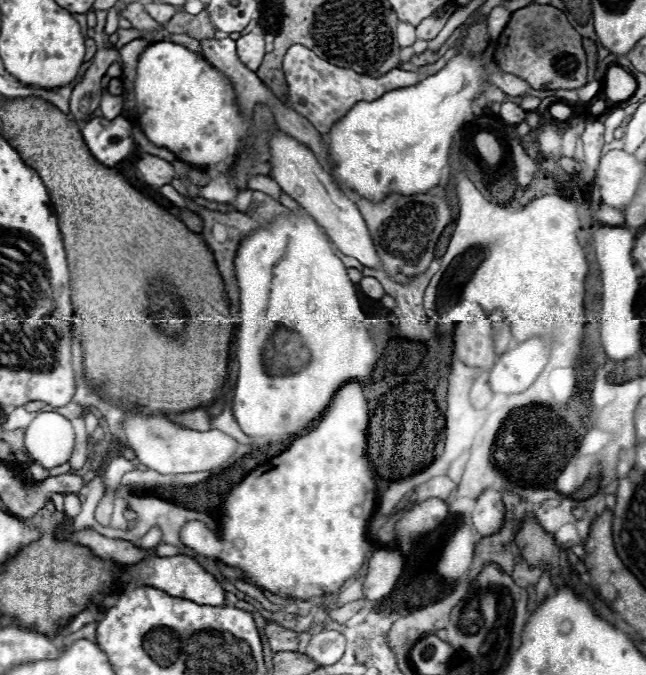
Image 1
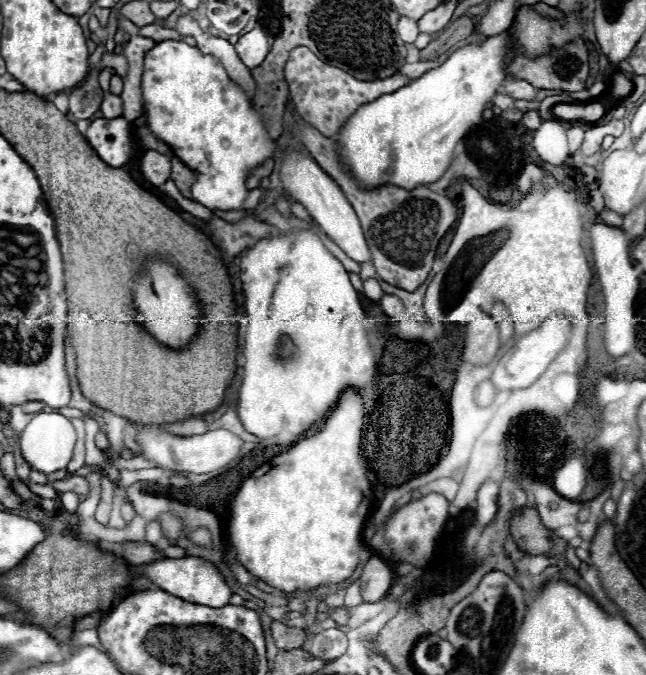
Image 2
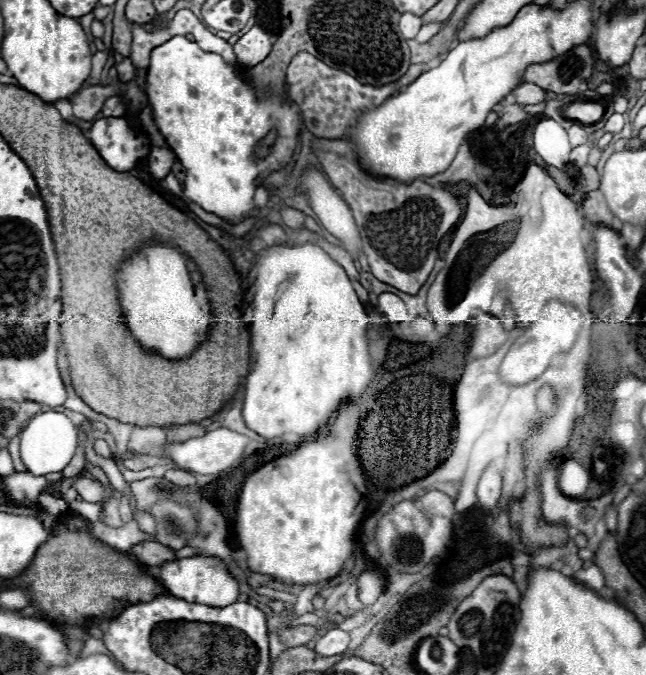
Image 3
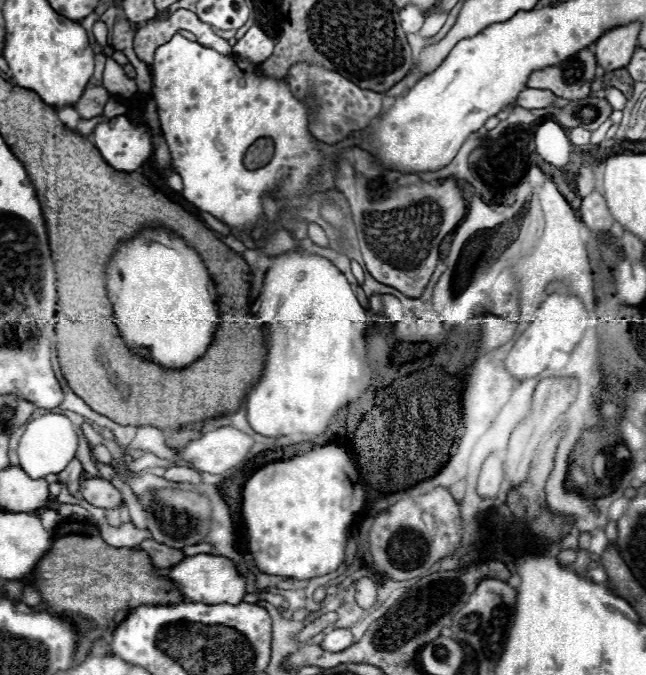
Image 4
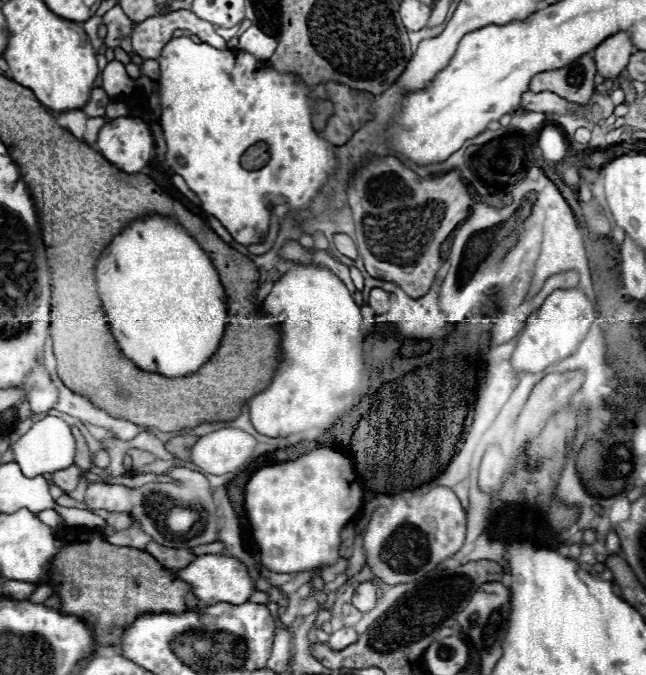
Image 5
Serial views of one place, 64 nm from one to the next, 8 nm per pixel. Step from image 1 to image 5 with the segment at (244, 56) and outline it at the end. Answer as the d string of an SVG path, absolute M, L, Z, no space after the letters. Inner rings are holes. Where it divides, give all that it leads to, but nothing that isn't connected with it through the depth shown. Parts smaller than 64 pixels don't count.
M250 26L242 36L240 36L240 44L236 50L248 52L252 56L256 56L258 60L268 60L274 50L276 50L276 40L266 36L258 26Z

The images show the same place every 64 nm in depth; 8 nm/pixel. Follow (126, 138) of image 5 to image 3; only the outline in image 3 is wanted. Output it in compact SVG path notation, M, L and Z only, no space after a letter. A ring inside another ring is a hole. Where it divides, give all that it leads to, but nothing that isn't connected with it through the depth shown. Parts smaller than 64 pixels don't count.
M100 118L88 130L92 146L114 170L132 170L138 160L148 156L148 140L134 132L124 118Z

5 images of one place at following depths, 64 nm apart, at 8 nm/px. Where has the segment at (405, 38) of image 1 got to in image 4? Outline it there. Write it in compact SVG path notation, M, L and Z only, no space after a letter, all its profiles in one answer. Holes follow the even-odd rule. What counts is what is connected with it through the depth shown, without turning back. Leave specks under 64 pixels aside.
M408 6L408 8L400 10L400 20L402 20L402 28L404 28L406 34L416 34L422 28L424 18L426 18L426 14L420 12L414 6Z

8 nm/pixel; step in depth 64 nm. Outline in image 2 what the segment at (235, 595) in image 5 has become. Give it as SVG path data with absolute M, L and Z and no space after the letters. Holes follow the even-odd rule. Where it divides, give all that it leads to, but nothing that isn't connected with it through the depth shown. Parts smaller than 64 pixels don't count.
M184 556L184 558L162 558L156 562L150 562L144 566L146 568L146 578L160 590L166 590L172 596L178 596L182 600L202 604L202 606L212 606L220 608L226 606L232 592L228 584L224 582L222 574L206 560L194 558L194 556Z

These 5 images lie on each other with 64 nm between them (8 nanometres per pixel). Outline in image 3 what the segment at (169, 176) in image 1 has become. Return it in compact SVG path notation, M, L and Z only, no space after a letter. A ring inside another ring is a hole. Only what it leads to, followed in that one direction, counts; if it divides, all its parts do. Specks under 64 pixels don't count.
M150 148L148 152L148 172L150 176L160 182L170 174L170 168L174 164L174 154L168 148Z

